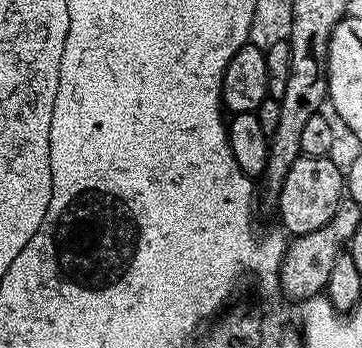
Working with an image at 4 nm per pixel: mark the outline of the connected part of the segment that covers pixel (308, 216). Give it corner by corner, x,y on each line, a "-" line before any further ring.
301,155
290,165
290,173
286,173
286,181
282,181
280,198
280,223
289,236
295,237
313,233
321,229
335,215
340,200
346,195
346,175
332,157
310,157

